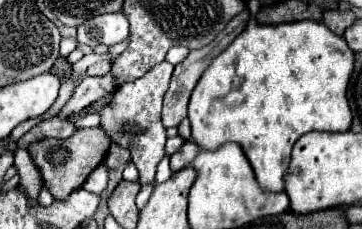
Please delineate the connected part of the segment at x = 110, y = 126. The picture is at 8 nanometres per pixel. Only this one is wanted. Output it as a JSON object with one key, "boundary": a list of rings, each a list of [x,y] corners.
{"boundary":[[[160,62],[158,66],[152,66],[142,78],[134,82],[122,84],[116,92],[112,102],[100,110],[102,122],[100,126],[110,134],[114,142],[120,146],[128,146],[132,154],[132,162],[136,164],[140,172],[140,184],[154,182],[156,166],[164,158],[164,144],[166,144],[166,128],[162,126],[160,112],[162,112],[162,98],[168,90],[168,82],[172,78],[174,66],[170,62]]]}

